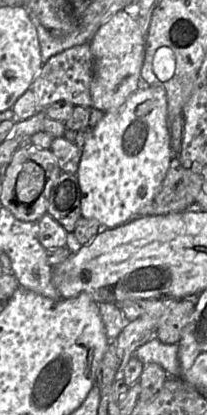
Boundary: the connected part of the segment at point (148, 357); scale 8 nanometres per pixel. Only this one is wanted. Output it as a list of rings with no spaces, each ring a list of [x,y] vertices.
[[[151,338],[134,353],[144,365],[156,363],[162,366],[168,376],[180,376],[178,344],[164,344],[159,339]]]

